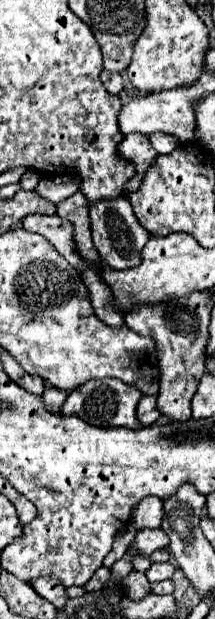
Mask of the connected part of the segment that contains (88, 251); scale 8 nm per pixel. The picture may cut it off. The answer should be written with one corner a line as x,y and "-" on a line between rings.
78,191
72,197
68,197
66,201
58,203
58,215
62,219
68,219
76,225
76,247
80,247
80,253
84,255
84,259
98,259
98,251
92,245
90,239
90,231
88,231
88,199

